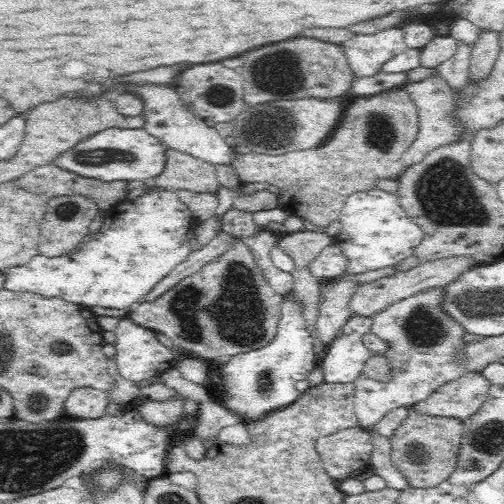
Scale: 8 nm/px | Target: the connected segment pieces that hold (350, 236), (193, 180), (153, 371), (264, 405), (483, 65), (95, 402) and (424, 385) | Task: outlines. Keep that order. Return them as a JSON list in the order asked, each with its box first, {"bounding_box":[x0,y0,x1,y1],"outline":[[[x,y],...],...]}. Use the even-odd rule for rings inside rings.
[{"bounding_box":[331,188,424,278],"outline":[[[376,188],[354,192],[346,198],[339,218],[340,228],[336,228],[336,236],[331,237],[345,258],[345,267],[339,276],[349,278],[386,266],[398,266],[415,254],[415,248],[424,238],[424,229],[406,215],[398,202],[397,193]]]},{"bounding_box":[135,149,221,193],"outline":[[[164,149],[164,166],[155,177],[143,180],[135,185],[147,189],[163,189],[176,192],[188,189],[194,192],[215,193],[221,186],[214,165],[185,153]]]},{"bounding_box":[114,318,175,382],"outline":[[[122,318],[114,328],[114,354],[116,374],[122,380],[139,382],[144,379],[157,377],[175,365],[174,356],[156,339],[154,332],[132,324],[127,318]]]},{"bounding_box":[221,292,314,420],"outline":[[[292,292],[281,295],[277,311],[275,335],[268,344],[231,356],[230,360],[222,365],[228,376],[228,384],[222,390],[224,399],[221,404],[240,414],[245,420],[257,419],[264,412],[294,402],[301,394],[296,391],[296,382],[307,380],[314,368],[311,338],[305,327],[299,298]]]},{"bounding_box":[469,28,499,80],"outline":[[[481,28],[476,38],[471,43],[471,56],[469,75],[472,80],[484,77],[488,74],[489,68],[493,65],[499,45],[499,31],[488,28]]]},{"bounding_box":[63,388,109,420],"outline":[[[78,388],[63,404],[65,418],[92,420],[102,417],[109,404],[106,393],[94,388]]]},{"bounding_box":[352,289,464,491],"outline":[[[442,289],[416,294],[412,298],[392,304],[390,308],[376,314],[372,318],[370,332],[376,334],[382,340],[388,342],[390,348],[386,352],[387,358],[394,364],[394,380],[392,384],[378,384],[366,382],[360,378],[356,382],[356,392],[353,392],[352,416],[354,426],[366,431],[371,438],[372,450],[369,456],[369,466],[374,474],[381,476],[388,488],[401,491],[408,487],[395,467],[391,457],[391,439],[376,431],[376,424],[384,418],[392,409],[409,407],[412,403],[428,396],[444,381],[452,380],[464,374],[461,366],[456,363],[454,353],[464,342],[464,332],[451,318],[441,314],[437,304],[441,299]]]}]

